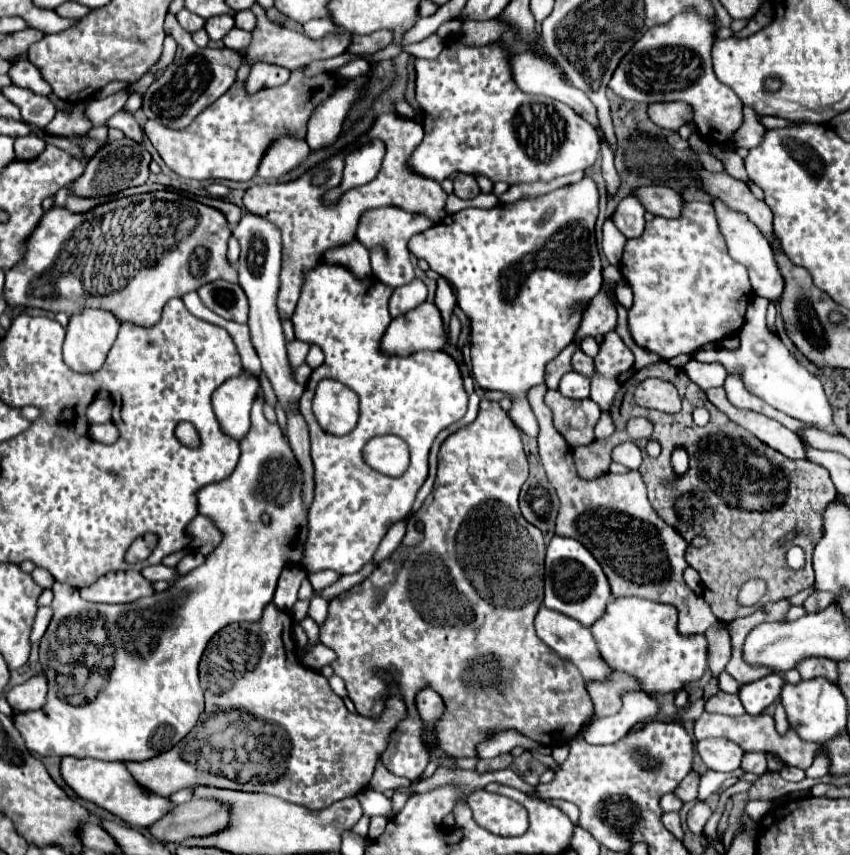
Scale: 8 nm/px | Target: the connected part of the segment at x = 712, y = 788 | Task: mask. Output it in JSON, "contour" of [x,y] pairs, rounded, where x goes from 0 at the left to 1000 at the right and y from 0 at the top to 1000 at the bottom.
{"contour":[[[867,898],[860,904],[847,904],[841,902],[833,902],[829,905],[825,906],[822,922],[821,922],[821,936],[829,936],[836,929],[840,929],[849,918],[852,912],[859,909],[874,908],[876,901],[874,898]]]}

